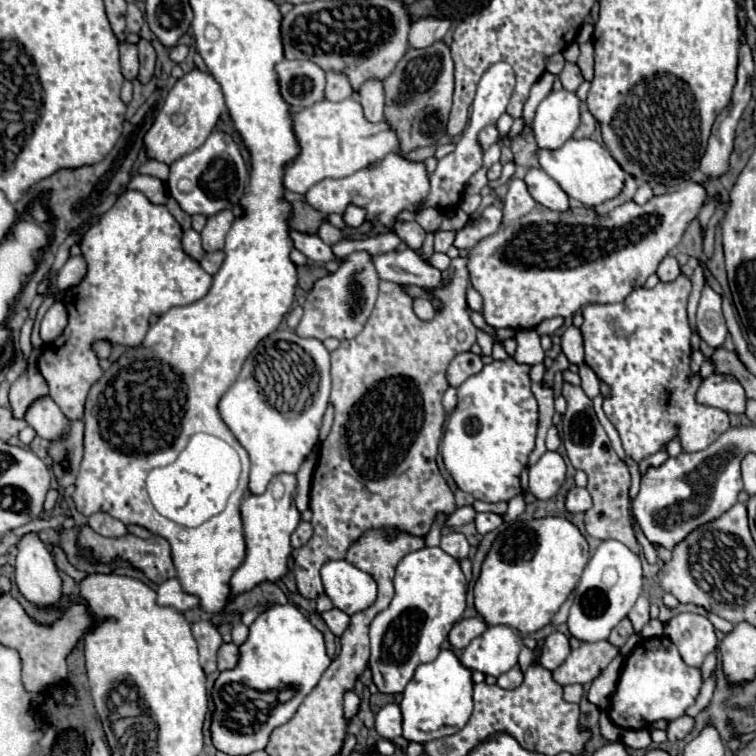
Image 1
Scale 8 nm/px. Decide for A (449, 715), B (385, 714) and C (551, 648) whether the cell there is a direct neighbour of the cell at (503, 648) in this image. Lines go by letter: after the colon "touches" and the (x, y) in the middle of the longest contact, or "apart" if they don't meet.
A: touches (464, 665)
B: apart
C: apart

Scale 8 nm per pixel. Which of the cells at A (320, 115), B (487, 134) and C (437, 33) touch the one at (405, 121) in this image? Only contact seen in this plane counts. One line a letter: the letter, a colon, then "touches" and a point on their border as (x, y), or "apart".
A: touches (395, 134)
B: apart
C: touches (426, 47)

